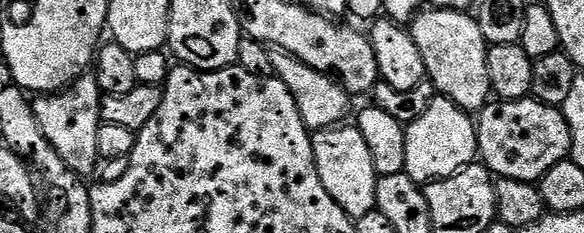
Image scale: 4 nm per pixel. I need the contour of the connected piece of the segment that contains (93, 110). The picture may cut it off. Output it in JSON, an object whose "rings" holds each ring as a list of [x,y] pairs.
{"rings":[[[85,73],[67,89],[37,98],[32,105],[36,119],[42,125],[42,133],[46,133],[46,141],[54,145],[58,157],[66,161],[68,168],[81,177],[95,176],[101,162],[98,153],[101,102],[102,92],[95,74]]]}

